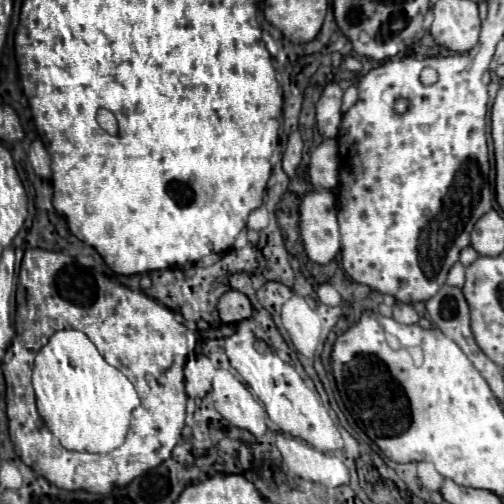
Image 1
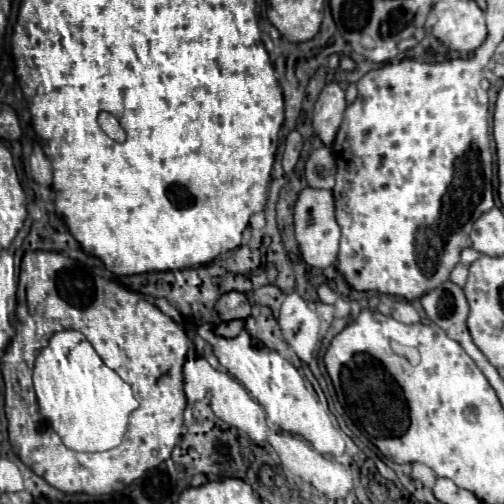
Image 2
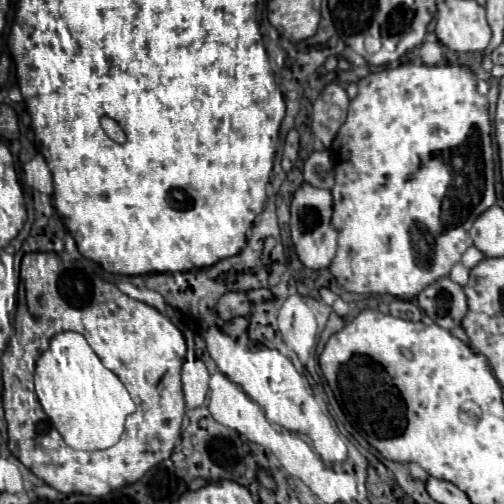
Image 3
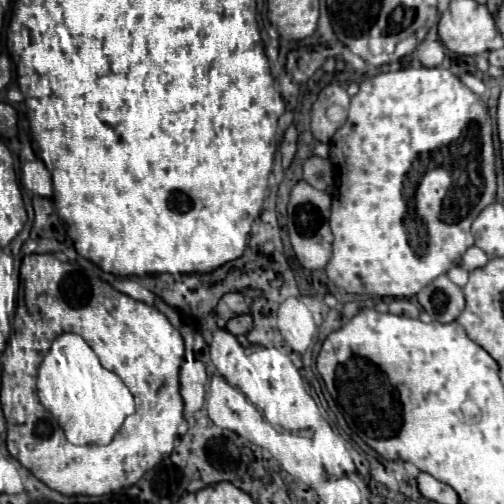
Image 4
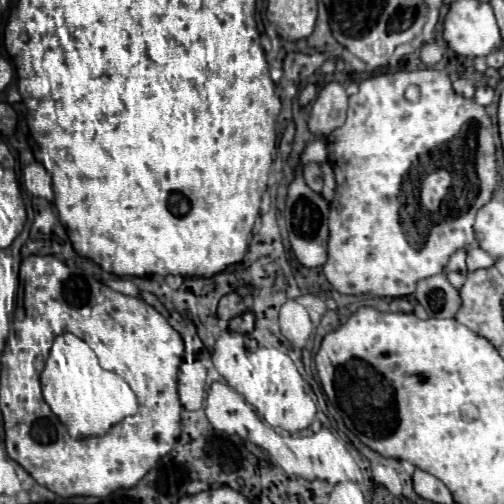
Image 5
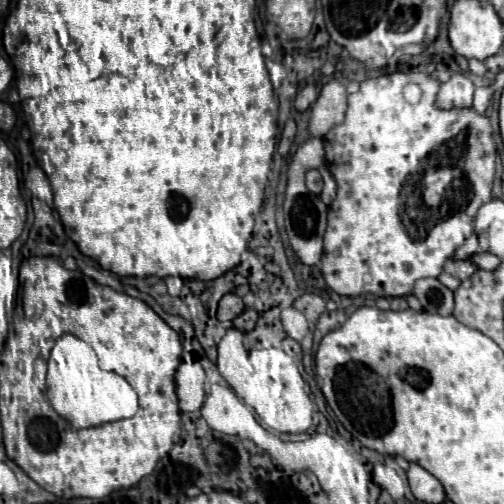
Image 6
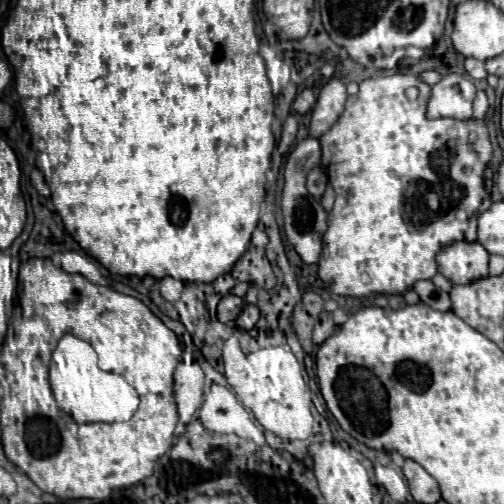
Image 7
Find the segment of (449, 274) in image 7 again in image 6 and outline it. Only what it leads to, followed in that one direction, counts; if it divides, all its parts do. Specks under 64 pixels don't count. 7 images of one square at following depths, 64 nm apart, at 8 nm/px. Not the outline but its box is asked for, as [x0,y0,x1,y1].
[444,256,478,282]

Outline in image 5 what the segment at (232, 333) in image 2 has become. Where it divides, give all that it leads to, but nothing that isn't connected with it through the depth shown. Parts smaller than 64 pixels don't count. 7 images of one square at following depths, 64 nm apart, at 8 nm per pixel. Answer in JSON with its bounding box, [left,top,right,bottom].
[230,310,256,334]

